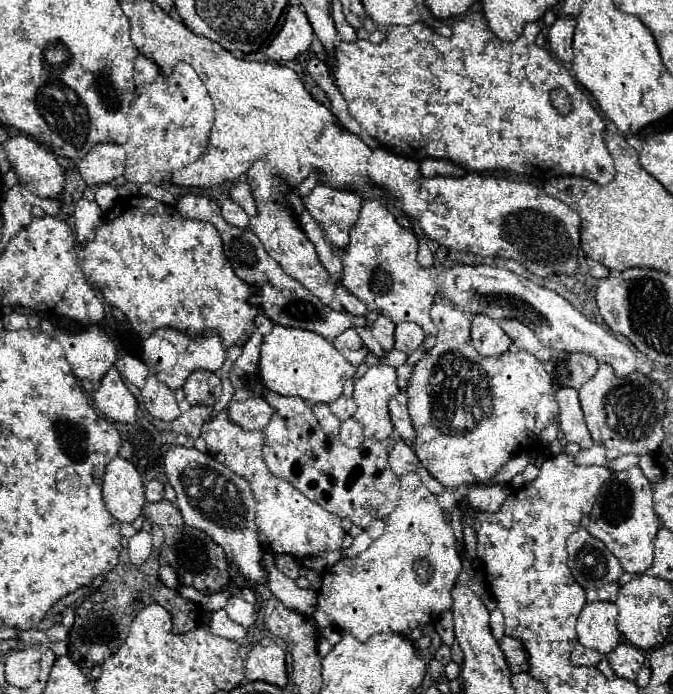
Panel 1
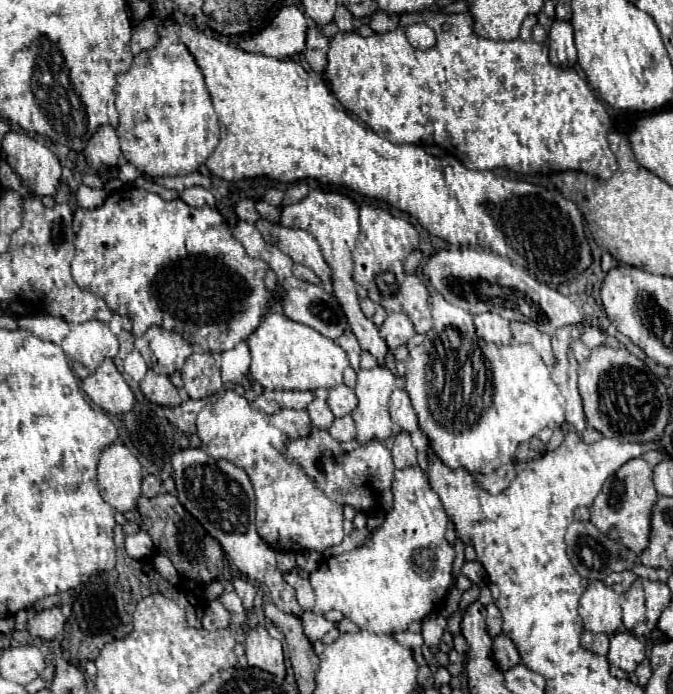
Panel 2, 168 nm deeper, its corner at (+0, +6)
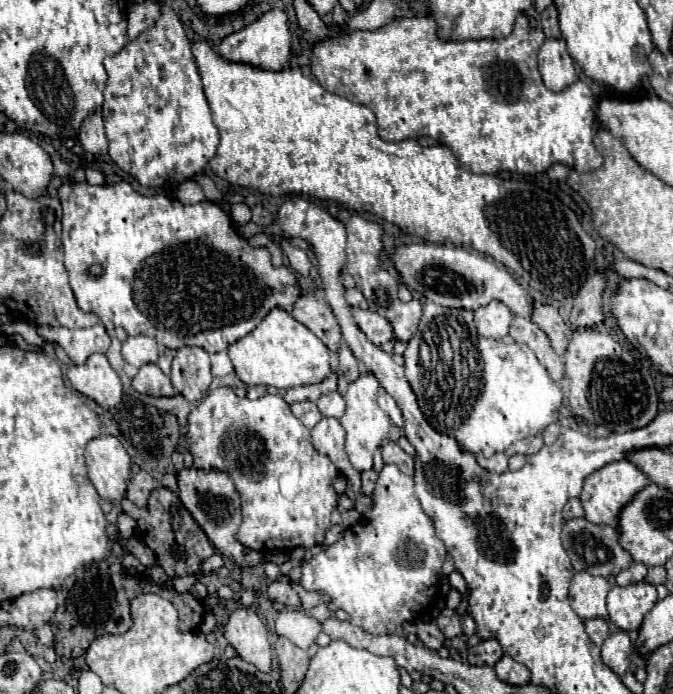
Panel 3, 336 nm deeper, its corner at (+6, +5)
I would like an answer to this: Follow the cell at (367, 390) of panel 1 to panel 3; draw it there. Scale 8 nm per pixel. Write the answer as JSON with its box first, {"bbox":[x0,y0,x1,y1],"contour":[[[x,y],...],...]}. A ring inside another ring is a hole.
{"bbox":[340,373,390,471],"contour":[[[362,373],[356,381],[348,385],[348,391],[344,395],[346,399],[346,413],[340,419],[342,427],[346,429],[346,453],[350,457],[350,463],[356,471],[370,471],[372,469],[372,455],[380,447],[380,443],[388,437],[390,431],[390,419],[388,415],[378,407],[378,389],[380,381],[372,373]]]}

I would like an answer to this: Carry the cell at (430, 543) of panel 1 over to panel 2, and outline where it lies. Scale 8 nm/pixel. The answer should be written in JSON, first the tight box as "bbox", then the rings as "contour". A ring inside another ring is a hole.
{"bbox":[308,466,454,634],"contour":[[[420,466],[394,472],[394,504],[384,524],[362,546],[332,556],[308,580],[316,594],[316,614],[340,610],[348,620],[372,634],[404,632],[410,622],[426,618],[454,584],[454,548],[446,542],[448,514],[430,488]]]}

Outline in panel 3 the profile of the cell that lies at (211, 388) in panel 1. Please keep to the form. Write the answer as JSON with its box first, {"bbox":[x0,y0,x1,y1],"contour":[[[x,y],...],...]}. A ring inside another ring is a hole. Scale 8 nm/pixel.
{"bbox":[172,347,212,401],"contour":[[[180,347],[172,361],[172,385],[188,401],[200,401],[212,383],[210,357],[200,347]]]}

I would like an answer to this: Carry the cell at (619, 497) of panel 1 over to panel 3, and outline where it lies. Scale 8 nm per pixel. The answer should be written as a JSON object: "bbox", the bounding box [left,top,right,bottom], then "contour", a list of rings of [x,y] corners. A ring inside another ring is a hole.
{"bbox":[580,459,650,529],"contour":[[[628,459],[622,461],[614,461],[602,469],[598,469],[596,473],[592,473],[582,489],[580,501],[582,507],[586,511],[586,519],[590,523],[596,525],[610,525],[614,529],[618,529],[618,521],[620,521],[620,511],[634,499],[636,491],[642,491],[646,485],[650,483],[650,479]]]}

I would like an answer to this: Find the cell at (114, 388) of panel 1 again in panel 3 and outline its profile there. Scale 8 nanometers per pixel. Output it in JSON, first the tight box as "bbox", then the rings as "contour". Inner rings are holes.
{"bbox":[68,355,122,409],"contour":[[[90,355],[84,365],[72,365],[68,379],[76,391],[90,397],[104,409],[112,409],[122,399],[122,383],[110,367],[106,355]]]}

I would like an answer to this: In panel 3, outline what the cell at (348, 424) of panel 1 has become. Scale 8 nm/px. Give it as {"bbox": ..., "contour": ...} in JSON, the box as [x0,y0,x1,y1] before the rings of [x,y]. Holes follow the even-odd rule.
{"bbox":[312,419,372,515],"contour":[[[320,419],[320,423],[312,429],[312,443],[318,453],[330,457],[330,461],[340,469],[340,473],[348,479],[346,495],[356,501],[356,511],[360,515],[372,511],[372,501],[360,491],[360,473],[350,465],[348,455],[344,451],[344,427],[338,419]]]}

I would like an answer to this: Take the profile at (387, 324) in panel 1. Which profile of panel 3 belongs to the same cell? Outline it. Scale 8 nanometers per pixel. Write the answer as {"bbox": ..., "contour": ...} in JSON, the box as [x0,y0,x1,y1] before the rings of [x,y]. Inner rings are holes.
{"bbox":[346,289,368,309],"contour":[[[348,289],[348,291],[346,291],[346,301],[348,301],[352,307],[368,309],[368,303],[366,303],[364,295],[362,295],[358,289]]]}

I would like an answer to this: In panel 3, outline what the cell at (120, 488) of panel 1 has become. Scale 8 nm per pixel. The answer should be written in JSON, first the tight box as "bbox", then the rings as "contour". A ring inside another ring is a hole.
{"bbox":[86,435,130,503],"contour":[[[102,435],[86,445],[88,477],[100,499],[118,503],[130,479],[130,457],[122,443],[112,435]]]}

